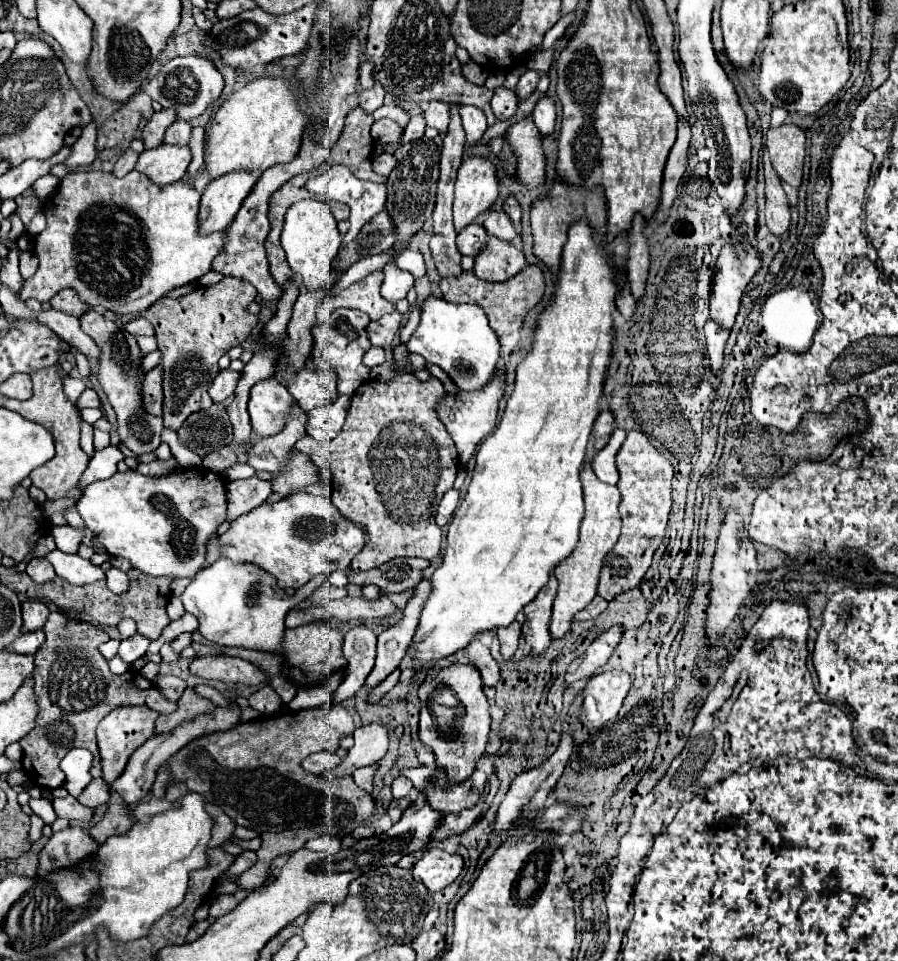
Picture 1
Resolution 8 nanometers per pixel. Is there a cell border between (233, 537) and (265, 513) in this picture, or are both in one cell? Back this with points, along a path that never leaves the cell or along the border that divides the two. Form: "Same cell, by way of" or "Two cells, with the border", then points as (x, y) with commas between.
Same cell, by way of (252, 532)

